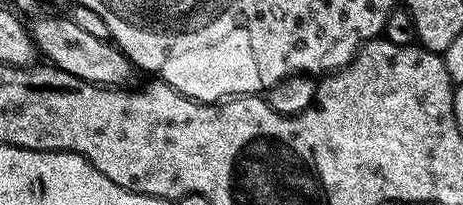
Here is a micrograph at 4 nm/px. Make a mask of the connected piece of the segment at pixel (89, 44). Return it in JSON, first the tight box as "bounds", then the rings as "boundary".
{"bounds":[32,16,132,88],"boundary":[[[42,16],[33,23],[32,37],[37,53],[42,54],[49,65],[57,70],[68,72],[85,82],[91,82],[97,86],[109,86],[122,88],[127,85],[132,71],[132,63],[113,41],[97,38],[88,32],[82,31],[69,16],[62,18],[46,18]]]}

